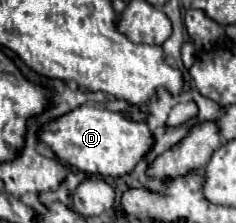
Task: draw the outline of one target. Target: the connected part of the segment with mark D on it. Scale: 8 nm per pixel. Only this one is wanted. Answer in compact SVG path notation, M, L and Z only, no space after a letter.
M80 106L74 112L50 122L40 132L40 140L48 144L60 162L66 162L82 172L102 176L126 176L152 150L152 132L146 122L132 120L126 114L96 106Z

